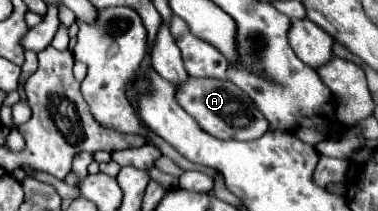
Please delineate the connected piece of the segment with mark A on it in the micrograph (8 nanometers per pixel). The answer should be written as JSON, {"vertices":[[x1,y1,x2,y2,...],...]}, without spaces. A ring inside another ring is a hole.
{"vertices":[[188,79,176,89,176,99,190,113,198,125,218,139,258,139,268,131,268,121,254,107,250,97,230,81,218,79]]}

